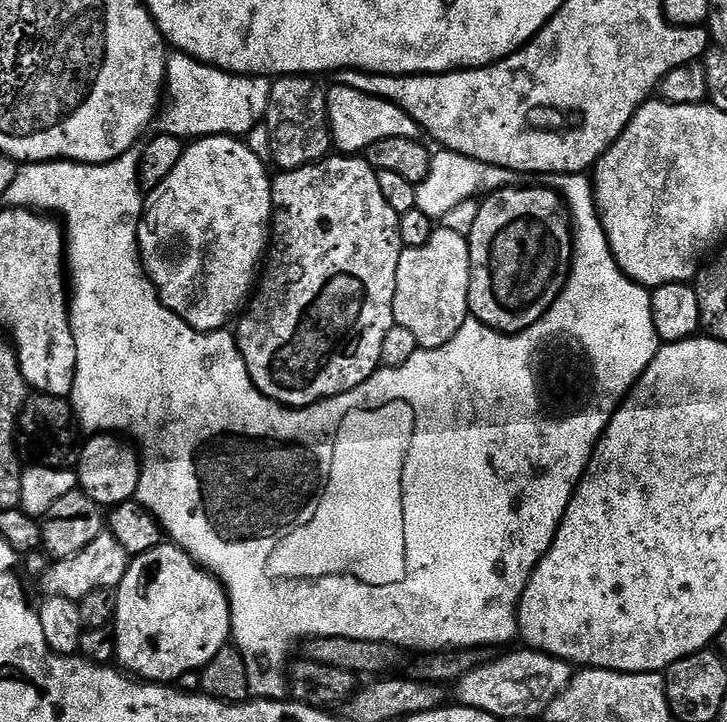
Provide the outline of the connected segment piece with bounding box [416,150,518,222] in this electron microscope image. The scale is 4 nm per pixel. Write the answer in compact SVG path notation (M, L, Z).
M440 150L433 155L430 174L421 184L416 185L416 210L428 215L433 222L440 222L443 216L450 215L455 208L462 207L476 195L479 197L481 194L491 194L499 192L502 188L513 187L517 180L517 173L505 168L483 164L457 152Z

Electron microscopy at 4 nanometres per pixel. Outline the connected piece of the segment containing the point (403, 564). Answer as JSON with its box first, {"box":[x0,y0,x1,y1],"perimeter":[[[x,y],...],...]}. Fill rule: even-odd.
{"box":[2,151,662,698],"perimeter":[[[139,151],[122,154],[108,164],[54,160],[28,162],[17,167],[10,190],[2,194],[3,203],[9,208],[26,208],[41,214],[64,216],[62,224],[66,229],[70,315],[76,343],[76,377],[72,383],[70,403],[79,427],[88,434],[129,432],[133,436],[131,439],[138,445],[141,459],[135,499],[160,523],[171,543],[178,545],[191,560],[211,572],[224,585],[228,605],[232,607],[231,639],[248,664],[248,690],[253,697],[284,698],[289,695],[287,671],[293,659],[292,647],[307,636],[320,636],[305,646],[303,655],[307,659],[322,662],[322,666],[338,666],[338,670],[346,670],[357,678],[388,678],[399,673],[396,671],[404,664],[404,652],[400,648],[424,648],[420,650],[434,652],[444,648],[495,649],[496,644],[508,644],[517,639],[520,599],[528,579],[541,558],[551,550],[558,526],[580,479],[584,477],[596,443],[608,429],[624,397],[636,387],[640,376],[662,347],[662,341],[656,337],[654,330],[649,289],[631,280],[616,265],[608,235],[600,220],[593,181],[579,172],[556,174],[551,180],[551,187],[560,193],[568,206],[574,233],[572,270],[560,296],[548,313],[534,322],[534,326],[509,334],[496,332],[481,320],[470,318],[462,330],[446,342],[446,346],[421,348],[414,358],[410,358],[410,362],[406,362],[406,366],[381,367],[370,379],[362,382],[362,386],[346,394],[319,400],[308,408],[286,408],[274,400],[267,400],[254,386],[250,370],[246,370],[246,362],[231,331],[195,332],[181,316],[171,312],[160,301],[156,288],[148,281],[137,243],[137,229],[146,207],[146,196],[140,187]]]}

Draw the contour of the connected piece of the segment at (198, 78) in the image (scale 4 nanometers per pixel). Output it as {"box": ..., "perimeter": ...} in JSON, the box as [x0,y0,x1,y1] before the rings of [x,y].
{"box":[158,51,272,137],"perimeter":[[[173,51],[164,65],[166,107],[159,113],[158,128],[165,136],[247,137],[247,132],[268,114],[272,85],[266,76],[234,76],[221,68],[203,64],[185,52]]]}

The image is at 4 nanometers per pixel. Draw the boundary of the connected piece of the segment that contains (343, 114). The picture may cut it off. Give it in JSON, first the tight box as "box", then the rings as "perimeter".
{"box":[328,83,421,154],"perimeter":[[[337,83],[336,88],[328,88],[328,125],[332,127],[332,138],[335,147],[344,154],[360,154],[374,142],[382,142],[382,138],[417,139],[421,135],[420,128],[397,104],[383,100],[377,96],[366,94],[362,90],[354,90],[350,86]]]}

